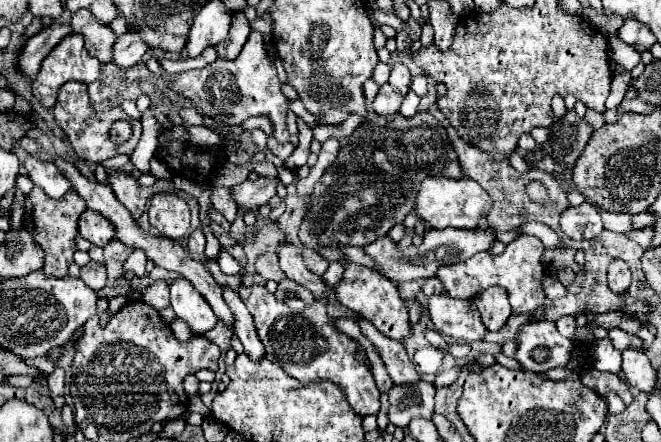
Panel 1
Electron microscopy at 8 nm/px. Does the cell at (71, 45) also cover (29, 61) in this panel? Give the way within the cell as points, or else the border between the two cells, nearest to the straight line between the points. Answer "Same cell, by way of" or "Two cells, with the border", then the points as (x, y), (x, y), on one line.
Two cells, with the border (33, 79), (36, 79), (41, 63), (50, 55), (50, 52), (66, 36), (69, 36), (73, 33)

